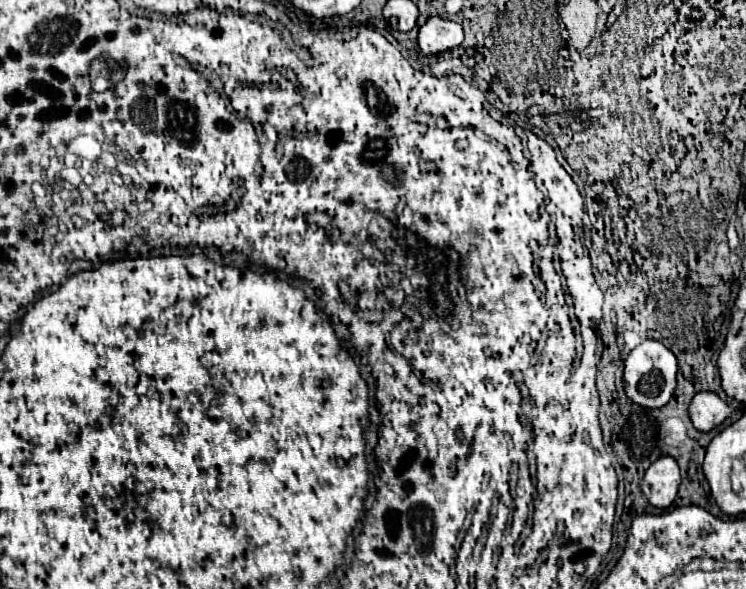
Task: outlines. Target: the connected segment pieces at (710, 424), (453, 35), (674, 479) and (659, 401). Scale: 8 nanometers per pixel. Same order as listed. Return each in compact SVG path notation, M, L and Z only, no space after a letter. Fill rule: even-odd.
M710 391L696 393L690 403L690 419L698 431L712 431L730 415L730 407Z
M430 17L418 33L418 47L424 55L438 55L462 45L462 27L450 19Z
M668 455L654 461L648 467L642 481L642 493L646 495L648 503L658 509L666 509L674 503L678 487L680 487L678 463Z
M646 339L642 341L638 347L634 347L630 351L630 355L624 361L624 391L628 395L628 399L632 399L634 403L648 407L648 409L658 409L664 407L676 387L676 357L670 349L666 349L660 341L654 339Z

